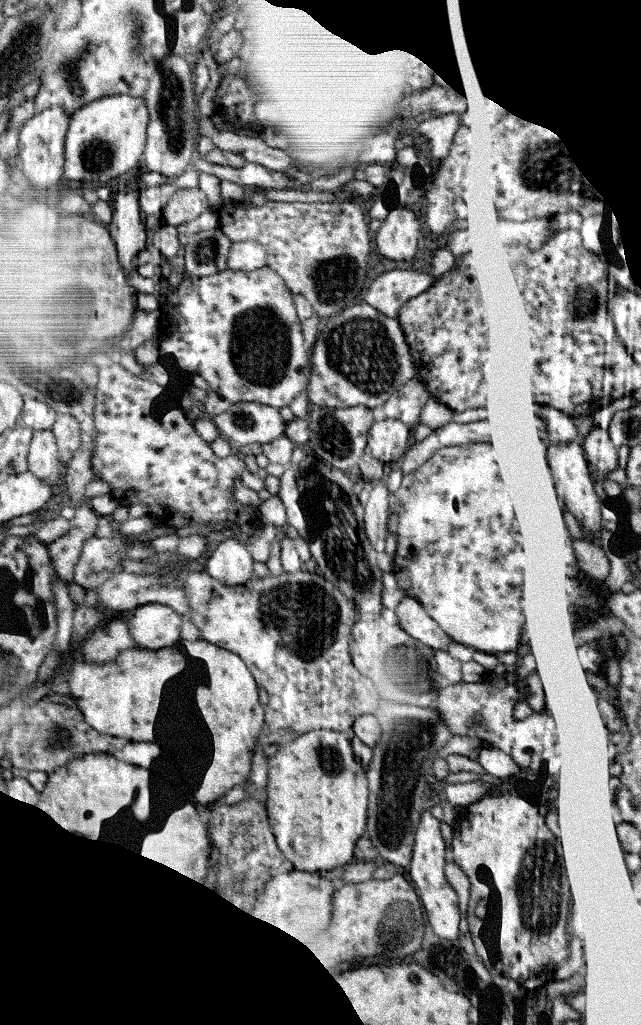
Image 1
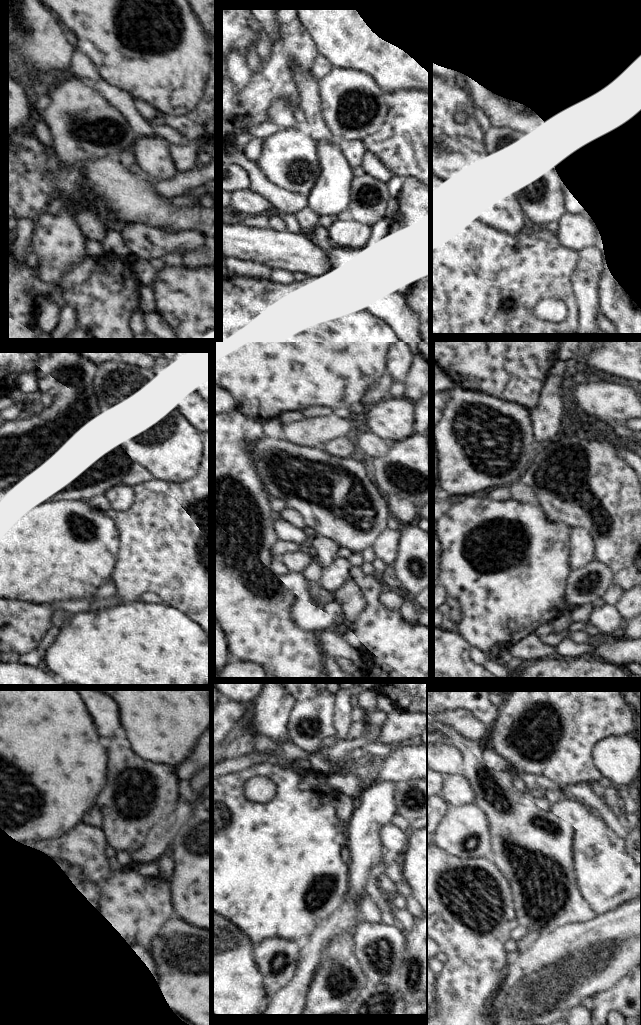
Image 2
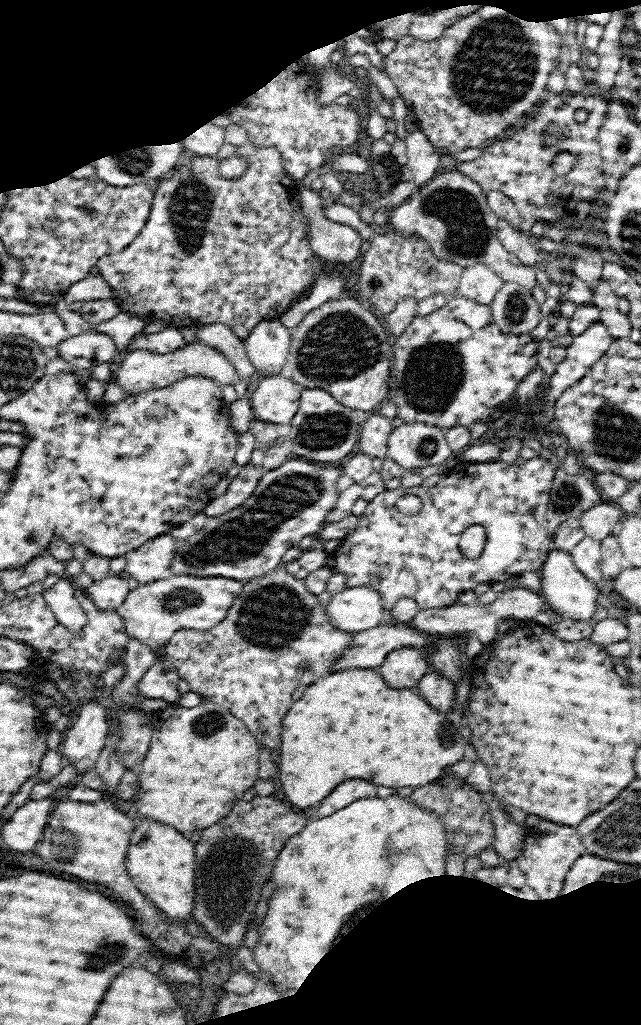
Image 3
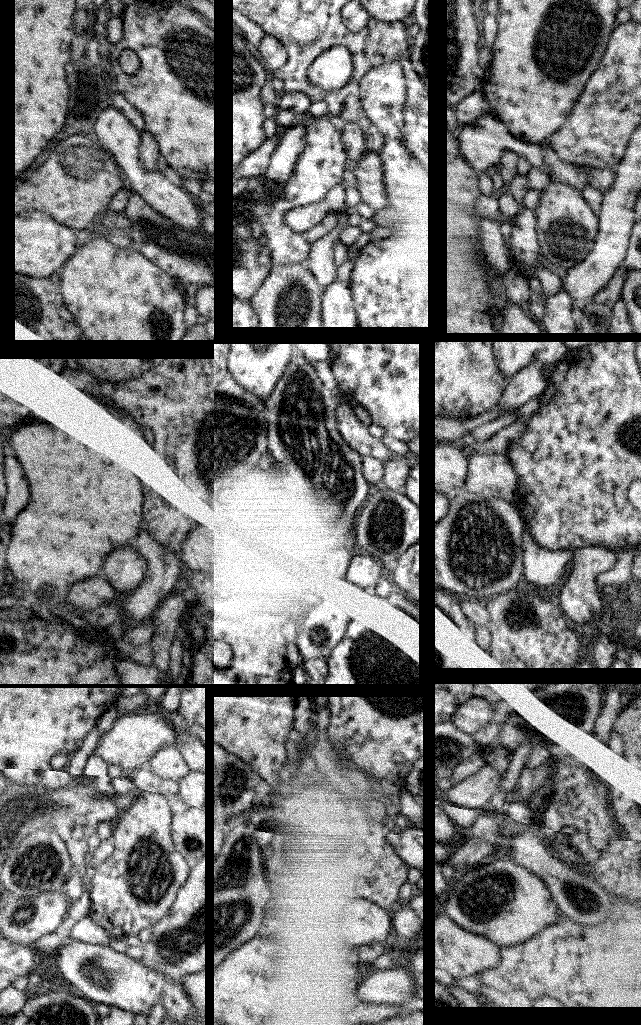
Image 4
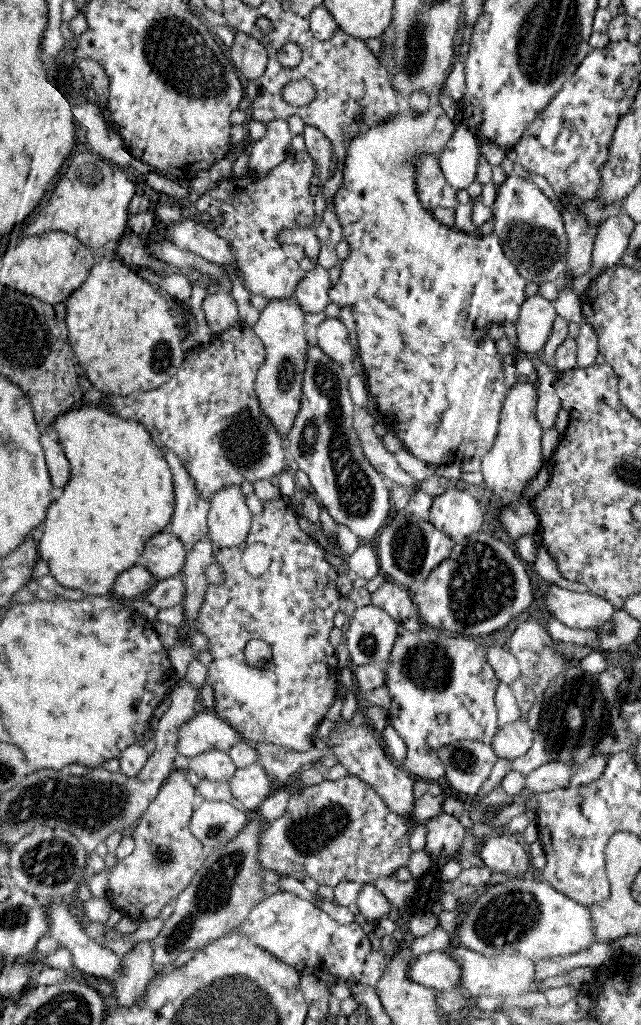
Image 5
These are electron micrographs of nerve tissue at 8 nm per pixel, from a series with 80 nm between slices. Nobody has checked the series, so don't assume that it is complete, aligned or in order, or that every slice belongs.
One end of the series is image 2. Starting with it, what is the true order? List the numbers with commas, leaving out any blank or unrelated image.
2, 1, 4, 3, 5

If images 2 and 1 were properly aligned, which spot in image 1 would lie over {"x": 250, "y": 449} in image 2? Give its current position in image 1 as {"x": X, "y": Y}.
{"x": 361, "y": 582}

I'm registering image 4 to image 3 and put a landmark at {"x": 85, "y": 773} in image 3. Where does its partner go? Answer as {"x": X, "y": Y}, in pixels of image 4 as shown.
{"x": 146, "y": 200}

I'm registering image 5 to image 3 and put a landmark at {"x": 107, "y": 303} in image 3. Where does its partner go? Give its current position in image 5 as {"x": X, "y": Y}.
{"x": 571, "y": 360}

